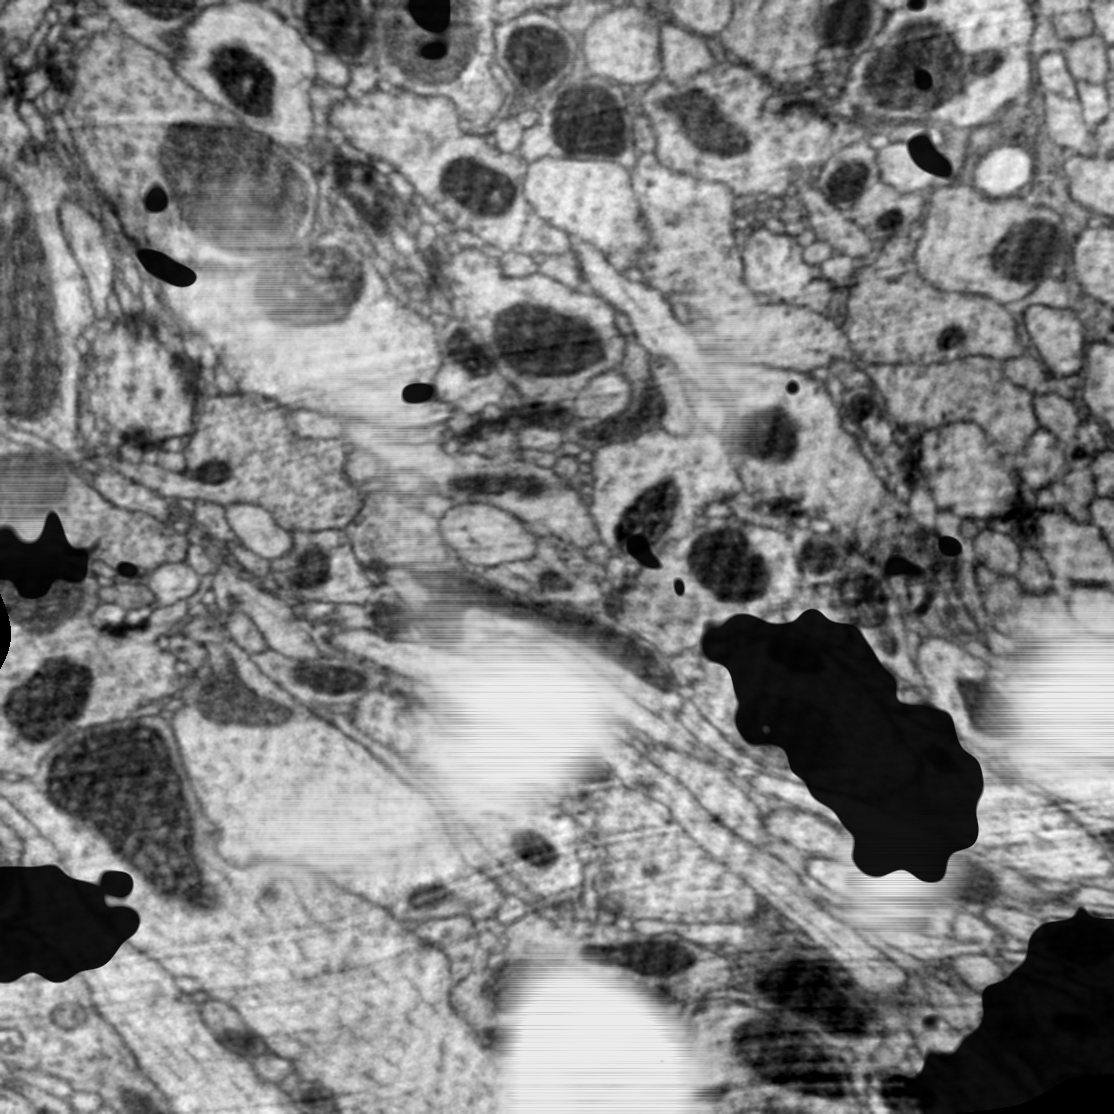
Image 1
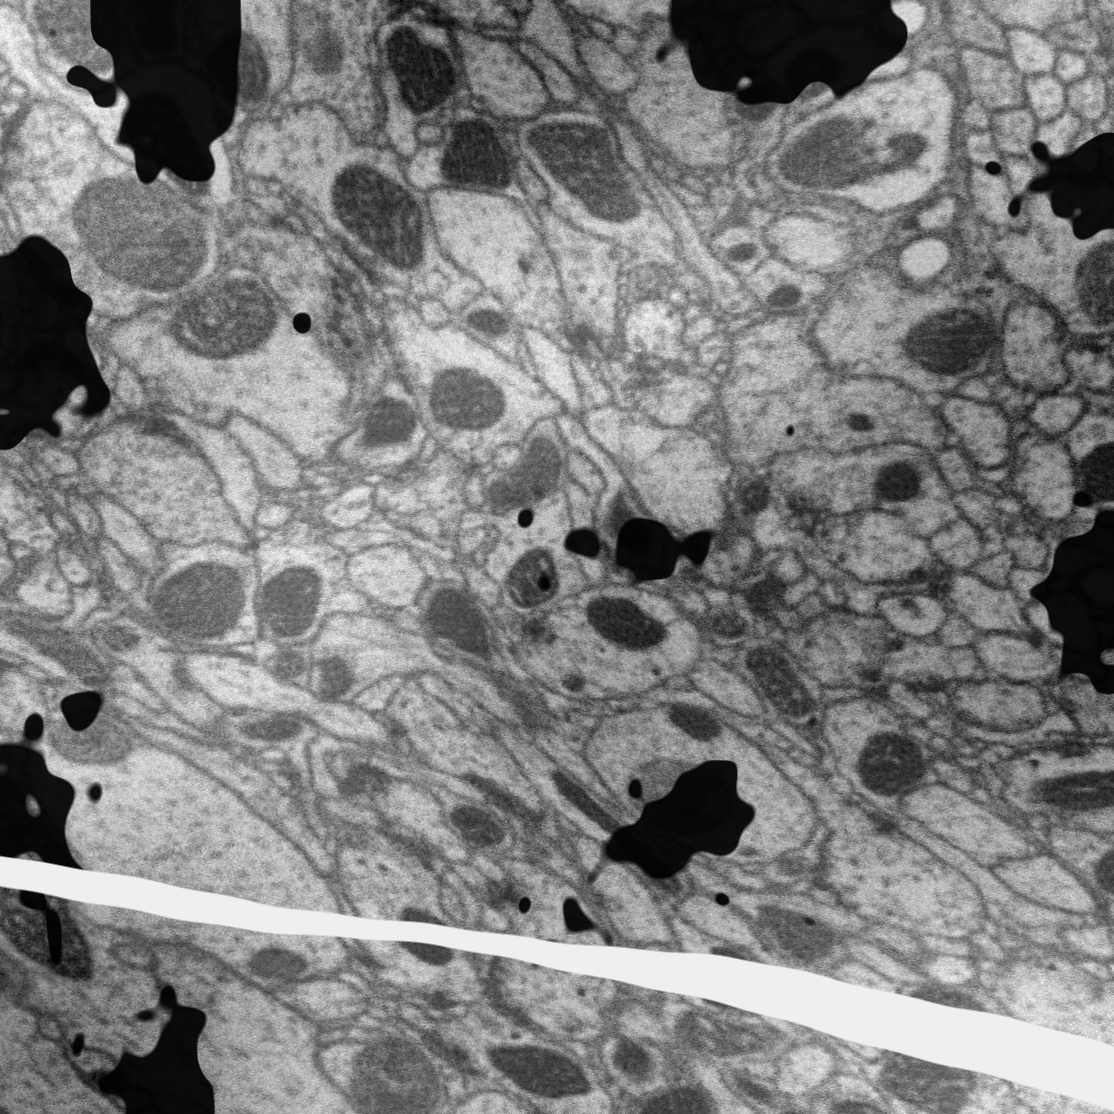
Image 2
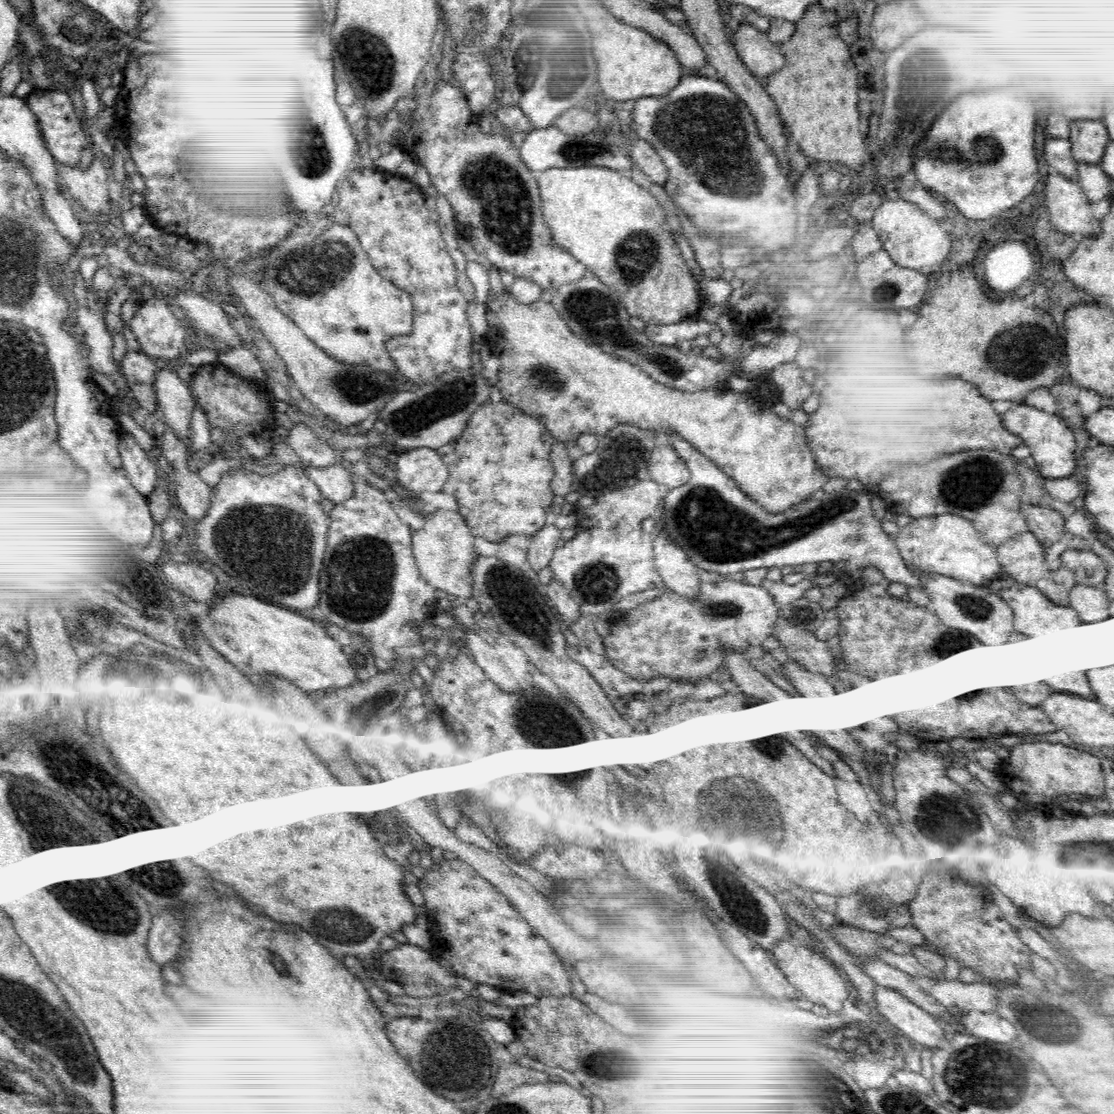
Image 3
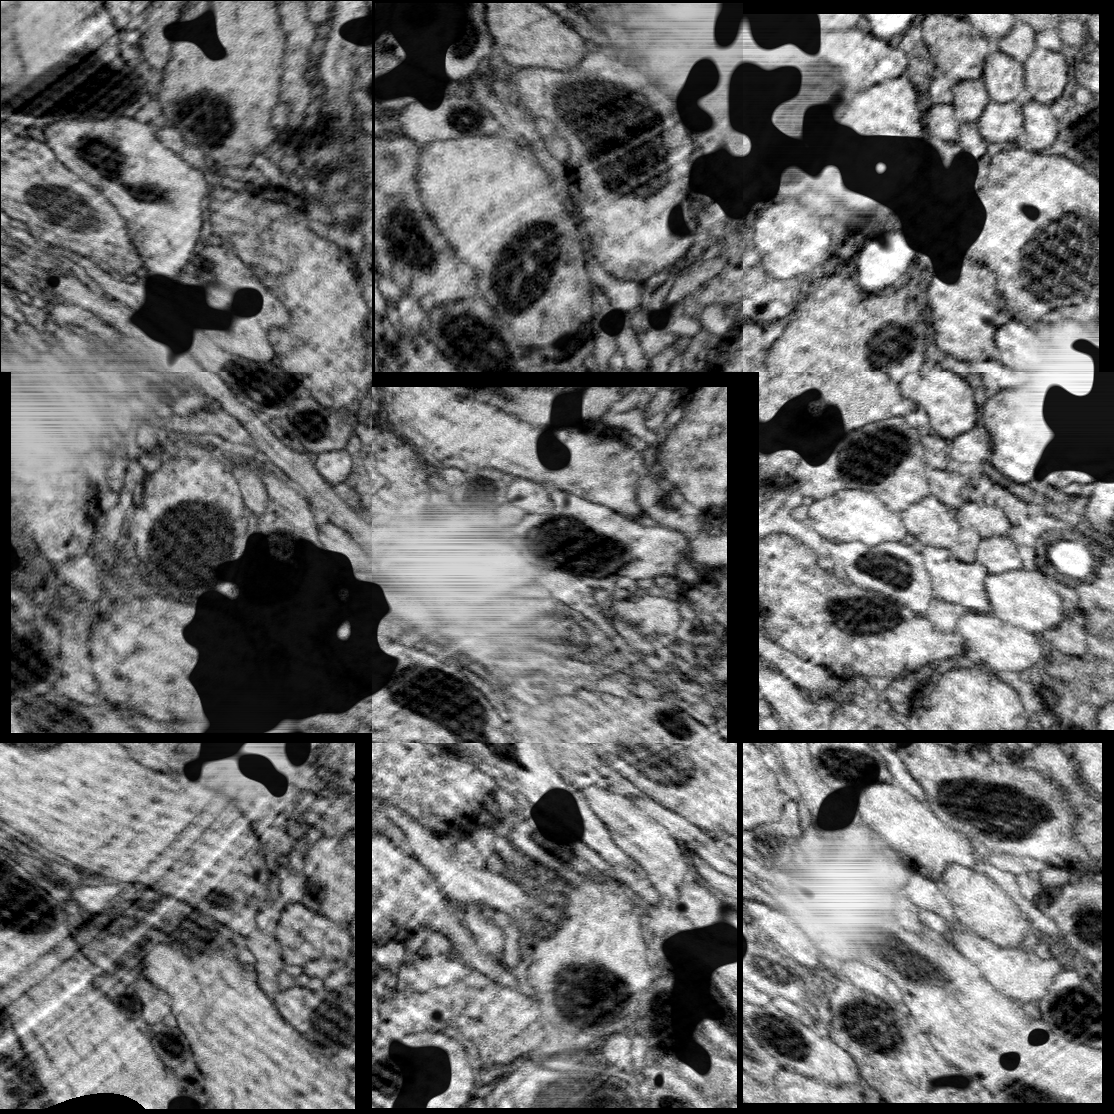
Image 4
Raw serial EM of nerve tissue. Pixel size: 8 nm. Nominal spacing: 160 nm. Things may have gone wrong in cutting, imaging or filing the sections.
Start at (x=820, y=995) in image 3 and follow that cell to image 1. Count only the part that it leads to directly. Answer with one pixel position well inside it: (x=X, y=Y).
(x=805, y=831)

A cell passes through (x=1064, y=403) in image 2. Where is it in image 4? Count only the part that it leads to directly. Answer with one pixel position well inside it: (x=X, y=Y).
(x=998, y=372)

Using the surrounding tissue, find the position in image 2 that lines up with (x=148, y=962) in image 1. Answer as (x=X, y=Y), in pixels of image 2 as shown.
(x=11, y=1004)

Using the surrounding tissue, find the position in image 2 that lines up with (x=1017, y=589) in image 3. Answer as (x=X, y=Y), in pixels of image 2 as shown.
(x=950, y=580)

